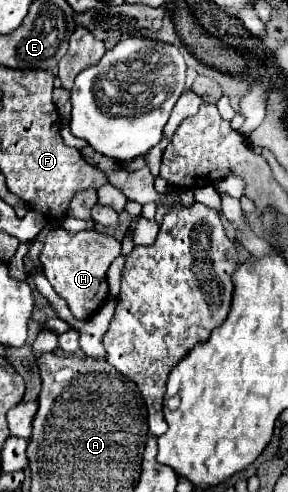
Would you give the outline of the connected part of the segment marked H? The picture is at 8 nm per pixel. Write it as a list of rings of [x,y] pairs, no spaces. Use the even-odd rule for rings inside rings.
[[[61,228],[51,232],[45,240],[45,248],[41,250],[43,272],[55,292],[67,302],[69,310],[77,320],[87,320],[107,298],[109,286],[105,274],[111,262],[121,254],[121,242],[111,234],[103,234],[97,230],[83,230],[77,234],[69,234]]]

